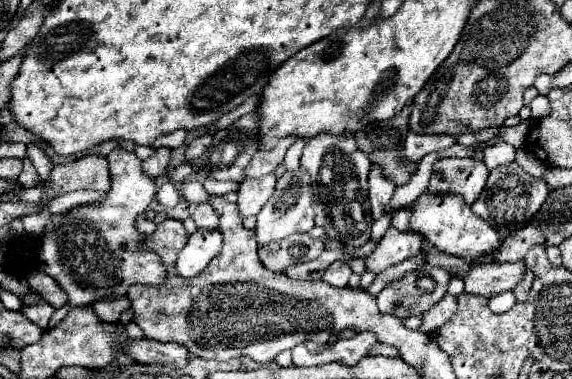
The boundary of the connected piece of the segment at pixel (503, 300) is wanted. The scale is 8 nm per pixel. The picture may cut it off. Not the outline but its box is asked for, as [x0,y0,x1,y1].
[490,291,518,313]

